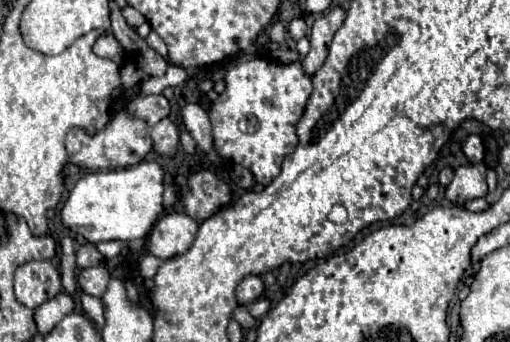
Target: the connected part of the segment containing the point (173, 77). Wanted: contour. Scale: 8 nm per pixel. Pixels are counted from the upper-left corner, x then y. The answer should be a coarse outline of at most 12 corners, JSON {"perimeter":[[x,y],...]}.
{"perimeter":[[168,65],[166,81],[176,87],[186,79],[186,71],[178,65]]}

